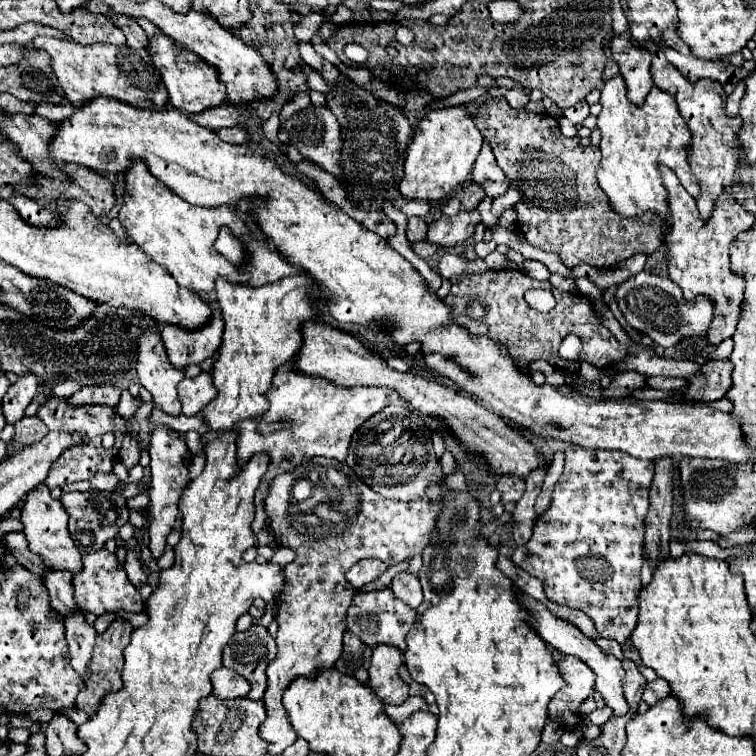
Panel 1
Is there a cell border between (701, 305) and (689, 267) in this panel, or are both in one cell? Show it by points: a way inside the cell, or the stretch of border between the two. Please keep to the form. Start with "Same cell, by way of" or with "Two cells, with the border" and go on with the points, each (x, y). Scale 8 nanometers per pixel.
Two cells, with the border (668, 277), (682, 289), (684, 298), (693, 300), (697, 295), (705, 294), (714, 300), (714, 319), (708, 330), (707, 337)

